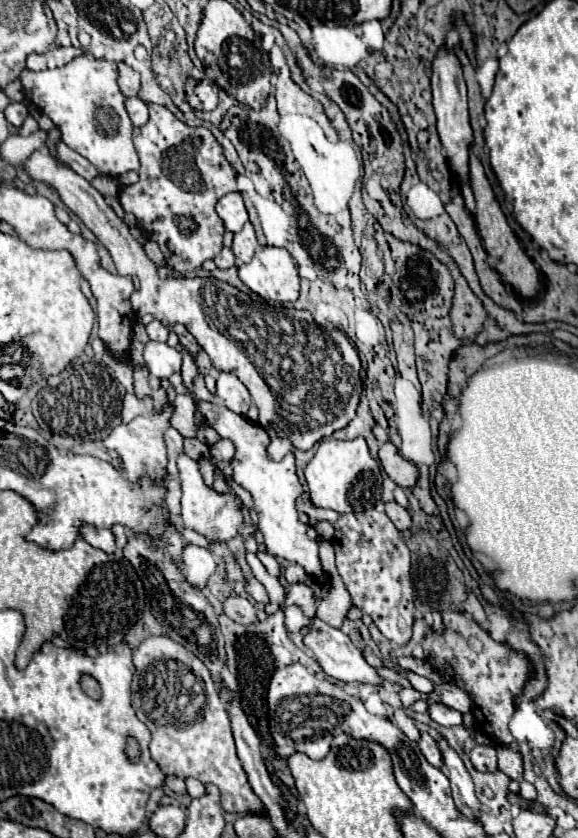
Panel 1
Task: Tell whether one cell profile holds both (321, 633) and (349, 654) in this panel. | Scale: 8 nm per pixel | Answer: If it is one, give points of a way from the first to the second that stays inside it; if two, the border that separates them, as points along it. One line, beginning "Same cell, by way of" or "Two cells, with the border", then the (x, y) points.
Same cell, by way of (332, 650)

